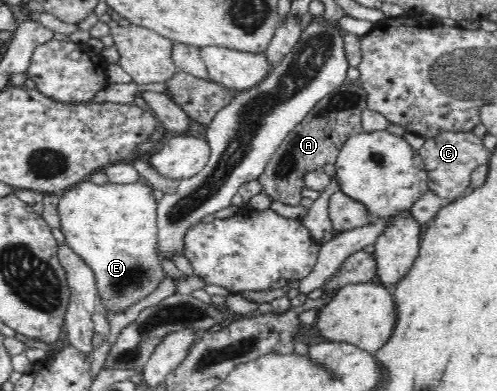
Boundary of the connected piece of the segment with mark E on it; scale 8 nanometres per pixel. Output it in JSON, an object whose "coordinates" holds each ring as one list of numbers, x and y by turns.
{"coordinates":[[86,180,58,195,58,228,69,248,93,271,97,310,104,314,125,312,166,278,157,252,156,206,152,189,142,183,98,186]]}

